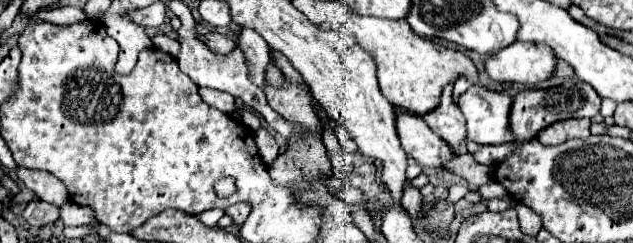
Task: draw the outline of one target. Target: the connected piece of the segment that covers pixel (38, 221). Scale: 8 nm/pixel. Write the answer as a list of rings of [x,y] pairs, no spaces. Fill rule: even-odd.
[[[37,201],[37,203],[29,203],[29,207],[23,211],[23,217],[29,225],[35,227],[45,227],[47,223],[53,223],[59,219],[59,207],[45,203],[45,201]],[[35,205],[35,207],[33,207]]]

